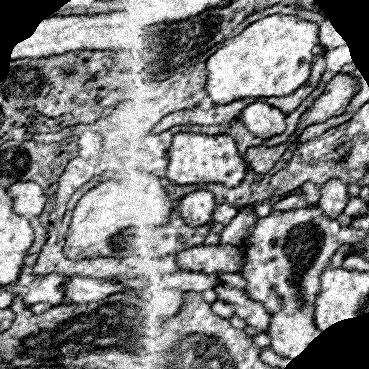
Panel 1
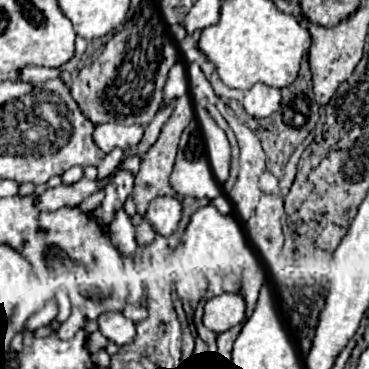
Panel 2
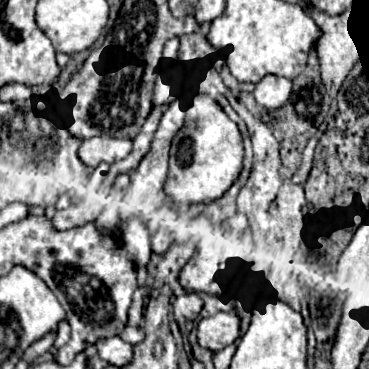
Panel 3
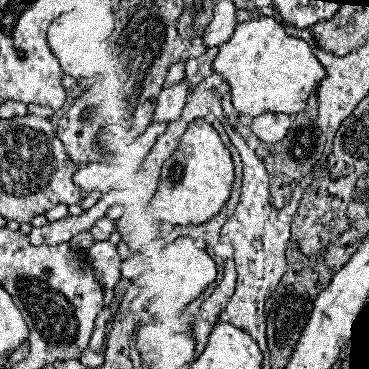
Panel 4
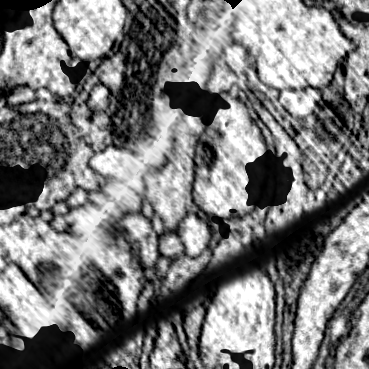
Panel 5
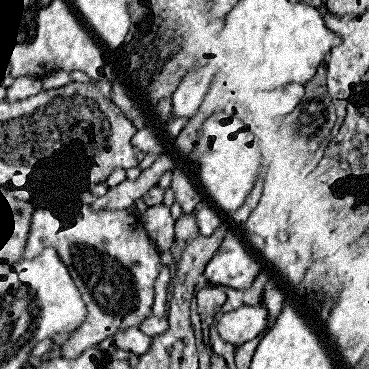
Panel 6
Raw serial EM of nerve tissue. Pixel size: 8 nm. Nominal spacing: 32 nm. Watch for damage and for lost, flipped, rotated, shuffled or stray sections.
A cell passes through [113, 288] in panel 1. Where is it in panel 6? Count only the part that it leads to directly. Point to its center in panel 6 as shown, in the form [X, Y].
[194, 88]

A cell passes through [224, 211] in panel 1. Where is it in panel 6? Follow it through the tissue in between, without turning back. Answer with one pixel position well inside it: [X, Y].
[186, 227]

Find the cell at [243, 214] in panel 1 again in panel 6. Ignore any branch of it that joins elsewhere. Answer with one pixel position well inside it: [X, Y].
[159, 224]

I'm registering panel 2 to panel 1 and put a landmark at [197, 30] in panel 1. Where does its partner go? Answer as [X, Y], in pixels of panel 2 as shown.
[303, 325]

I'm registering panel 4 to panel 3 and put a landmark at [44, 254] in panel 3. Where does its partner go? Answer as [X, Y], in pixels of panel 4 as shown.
[12, 268]

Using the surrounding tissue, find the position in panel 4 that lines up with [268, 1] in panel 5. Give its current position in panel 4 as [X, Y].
[250, 31]

